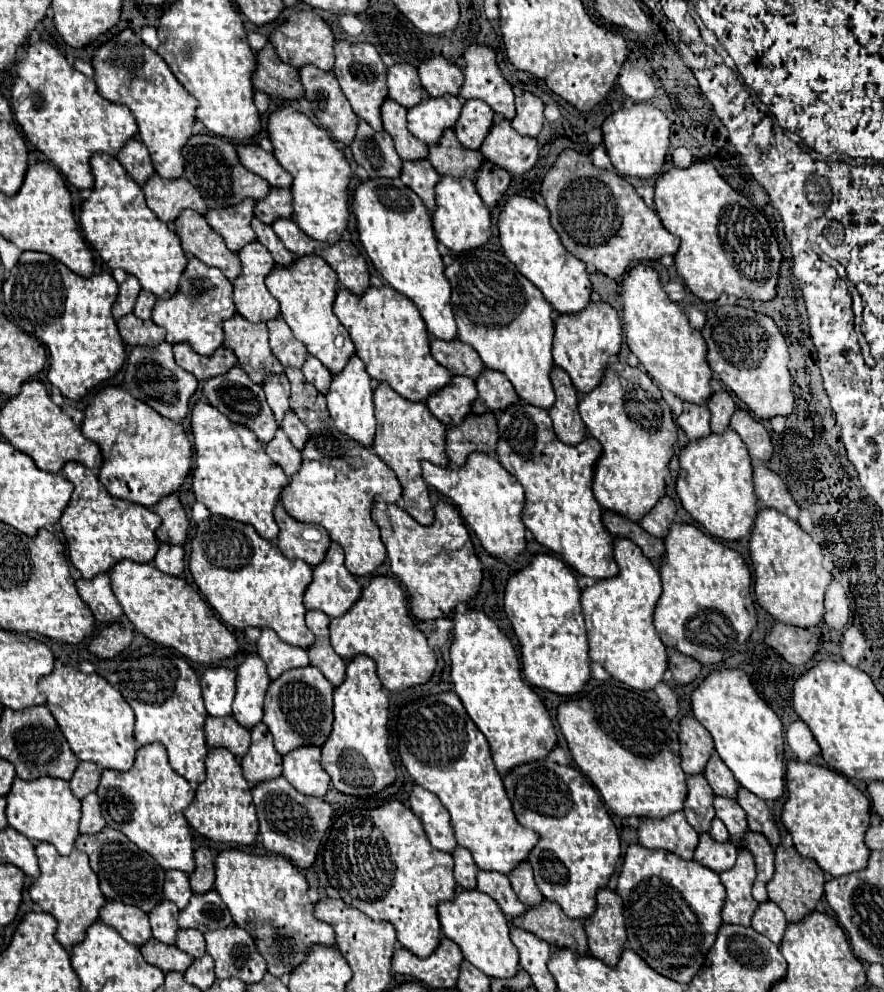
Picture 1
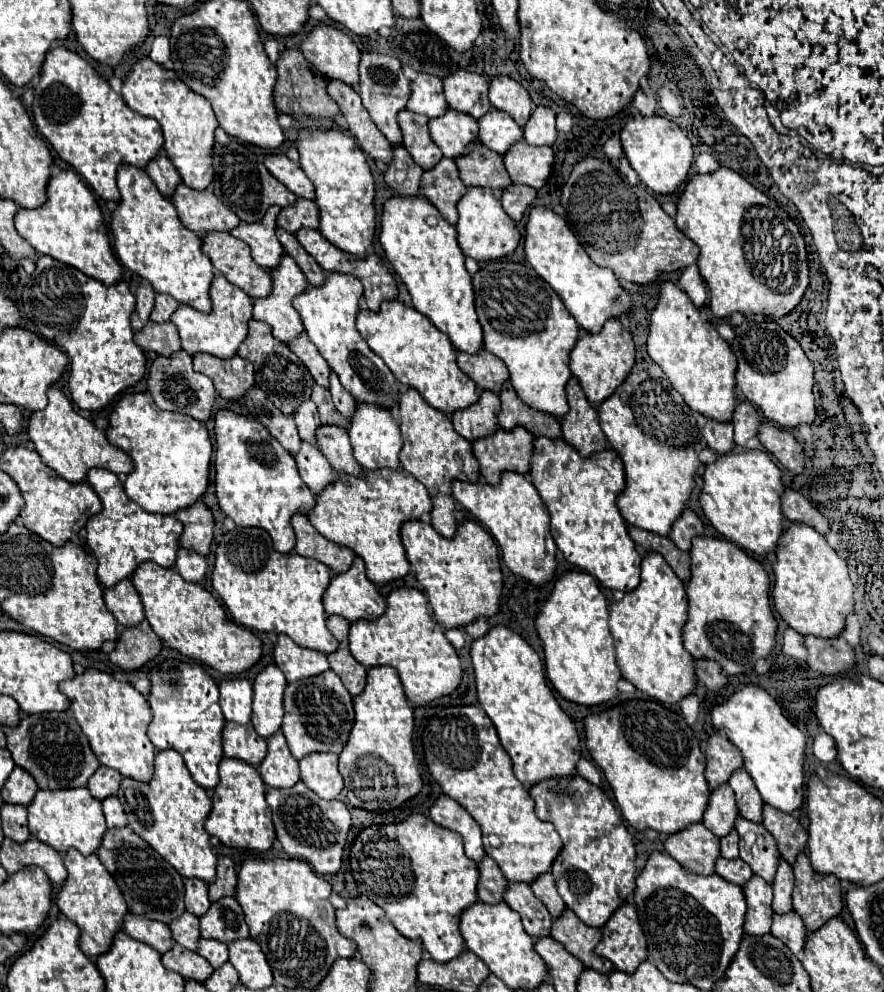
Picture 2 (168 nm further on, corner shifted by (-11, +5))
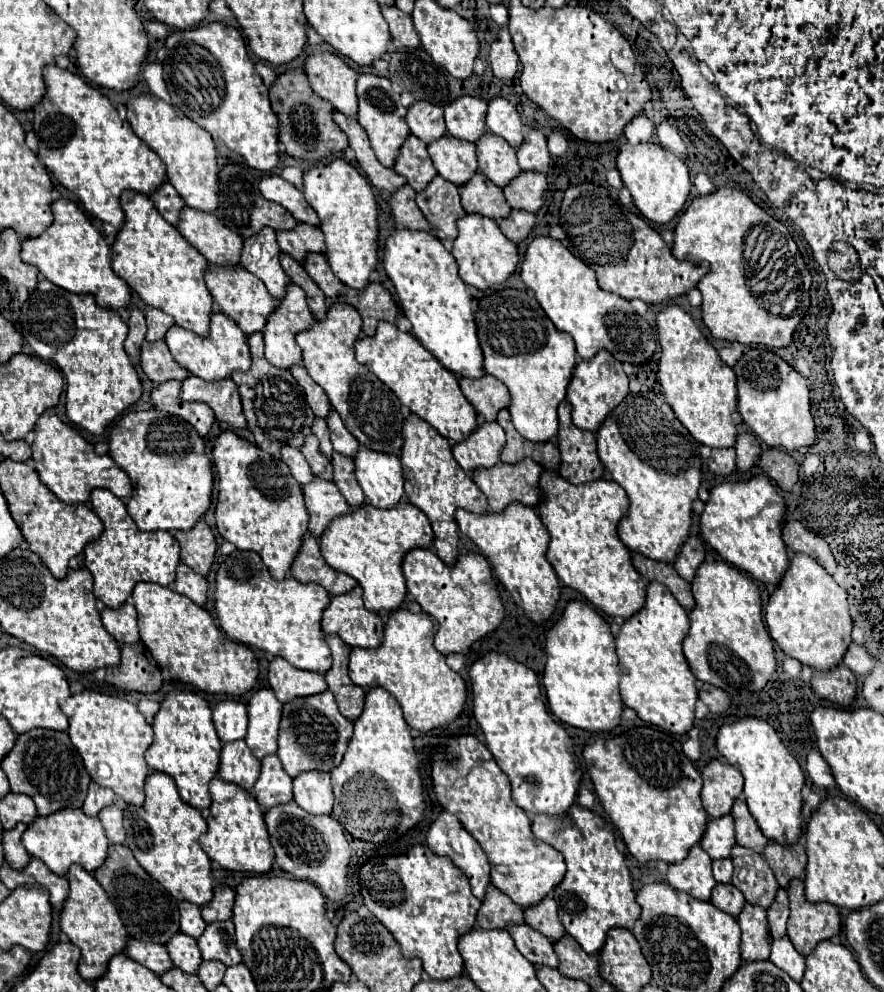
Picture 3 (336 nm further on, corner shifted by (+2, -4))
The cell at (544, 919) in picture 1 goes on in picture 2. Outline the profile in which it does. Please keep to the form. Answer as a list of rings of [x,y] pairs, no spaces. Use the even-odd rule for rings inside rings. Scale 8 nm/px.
[[[565,910],[565,914],[553,922],[551,936],[561,942],[563,948],[575,958],[579,958],[587,968],[601,970],[601,974],[611,974],[615,970],[609,960],[599,958],[593,952],[595,946],[601,942],[601,930],[583,924],[573,914],[573,910]]]

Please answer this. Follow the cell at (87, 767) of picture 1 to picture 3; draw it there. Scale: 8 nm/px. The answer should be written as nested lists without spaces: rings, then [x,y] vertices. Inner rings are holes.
[[[92,781],[90,787],[88,787],[88,795],[86,795],[86,801],[82,805],[82,811],[86,815],[92,815],[94,817],[94,815],[98,815],[100,809],[104,809],[108,805],[114,805],[114,801],[116,801],[116,795],[114,795],[112,789],[100,787],[100,785],[96,785]]]

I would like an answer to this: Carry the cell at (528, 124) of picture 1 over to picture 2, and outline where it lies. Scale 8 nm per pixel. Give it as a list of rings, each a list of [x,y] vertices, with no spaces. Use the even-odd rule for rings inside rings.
[[[537,106],[525,126],[525,140],[531,146],[553,146],[557,140],[555,112],[549,108]]]

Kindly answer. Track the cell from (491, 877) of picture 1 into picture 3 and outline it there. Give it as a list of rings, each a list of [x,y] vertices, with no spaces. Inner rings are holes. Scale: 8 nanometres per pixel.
[[[520,923],[520,927],[506,927],[512,935],[518,951],[534,965],[548,965],[556,967],[558,959],[552,949],[552,943],[548,937],[540,935],[536,929],[532,929],[528,923]]]

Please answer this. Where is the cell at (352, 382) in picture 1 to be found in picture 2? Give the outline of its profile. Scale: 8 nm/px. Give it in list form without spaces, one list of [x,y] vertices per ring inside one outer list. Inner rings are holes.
[[[357,406],[353,418],[351,418],[351,428],[349,428],[349,438],[353,444],[353,456],[355,460],[361,464],[361,468],[365,470],[381,470],[381,468],[389,468],[389,470],[399,470],[399,452],[401,452],[401,444],[403,444],[403,436],[401,430],[397,426],[397,422],[391,418],[391,414],[387,410],[377,410],[377,406]]]

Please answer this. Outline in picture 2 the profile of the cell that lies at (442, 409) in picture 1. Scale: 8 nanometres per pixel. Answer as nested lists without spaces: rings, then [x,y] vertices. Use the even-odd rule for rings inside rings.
[[[485,390],[481,392],[477,404],[465,408],[463,412],[453,414],[453,426],[469,442],[493,436],[499,430],[499,422],[497,422],[499,410],[501,410],[499,396]]]

